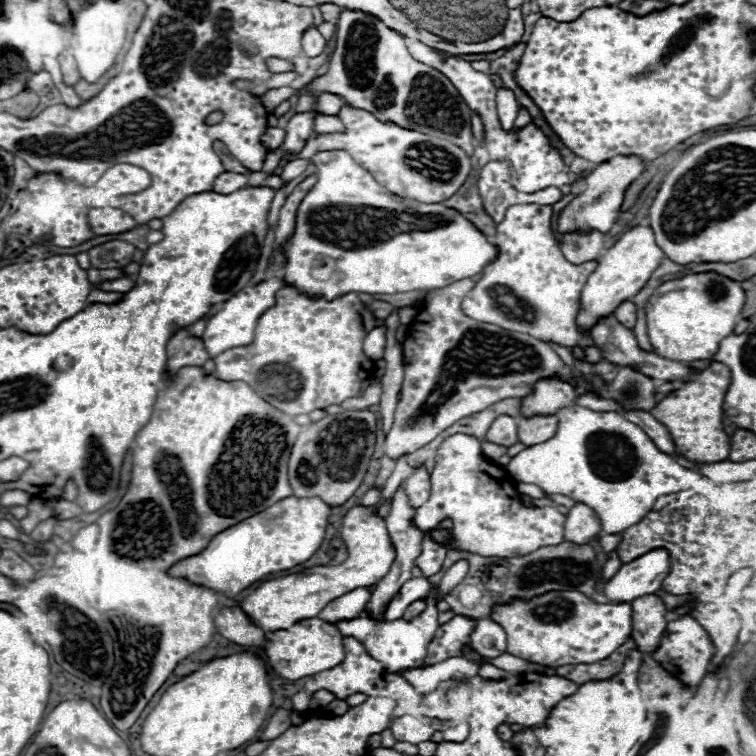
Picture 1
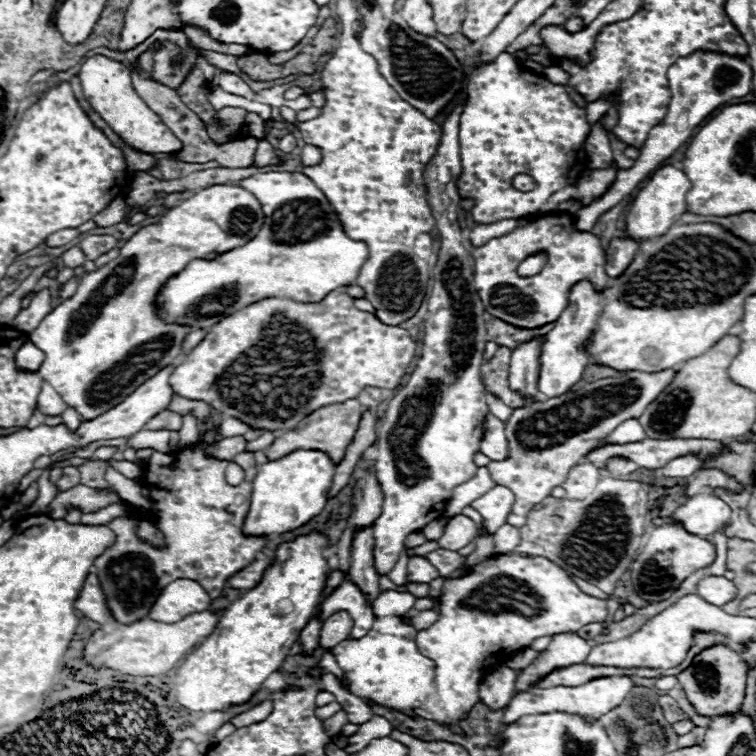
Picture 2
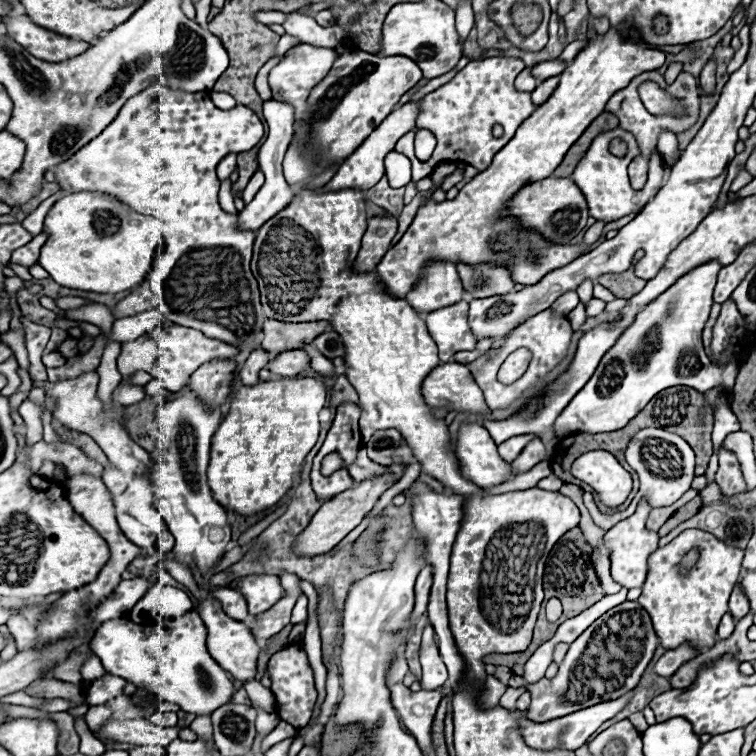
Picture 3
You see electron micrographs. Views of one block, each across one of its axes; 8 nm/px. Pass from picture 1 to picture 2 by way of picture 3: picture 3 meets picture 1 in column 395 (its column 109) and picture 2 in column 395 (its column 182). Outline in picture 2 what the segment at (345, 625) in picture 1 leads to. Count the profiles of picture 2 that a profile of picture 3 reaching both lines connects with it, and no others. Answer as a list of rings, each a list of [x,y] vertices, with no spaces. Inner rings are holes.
[[[398,616],[376,618],[374,626],[360,640],[344,640],[330,652],[342,668],[348,688],[360,698],[398,710],[414,718],[414,702],[424,702],[434,692],[434,664],[420,654],[416,630]]]

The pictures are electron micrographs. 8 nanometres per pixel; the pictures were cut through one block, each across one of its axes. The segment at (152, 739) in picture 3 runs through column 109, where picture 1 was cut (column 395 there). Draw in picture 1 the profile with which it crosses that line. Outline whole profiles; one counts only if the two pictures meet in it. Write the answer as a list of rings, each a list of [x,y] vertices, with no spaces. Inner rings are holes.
[[[416,716],[398,718],[396,722],[392,722],[390,730],[398,742],[410,742],[410,744],[426,742],[434,734],[434,728]]]

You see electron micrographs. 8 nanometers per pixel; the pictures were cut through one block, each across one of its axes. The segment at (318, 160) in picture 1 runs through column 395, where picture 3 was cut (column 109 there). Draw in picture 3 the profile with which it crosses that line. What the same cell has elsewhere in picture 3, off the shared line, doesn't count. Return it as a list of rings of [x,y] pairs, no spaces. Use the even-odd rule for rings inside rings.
[[[68,194],[52,206],[44,220],[44,234],[48,234],[48,240],[38,262],[54,282],[66,288],[100,294],[116,294],[134,288],[146,278],[164,248],[156,219],[134,212],[110,194]]]

